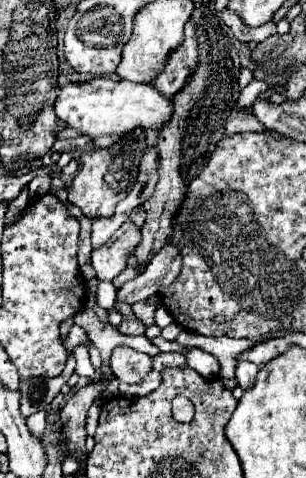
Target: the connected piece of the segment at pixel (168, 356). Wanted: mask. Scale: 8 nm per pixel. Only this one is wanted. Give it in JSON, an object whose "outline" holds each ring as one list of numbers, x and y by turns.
{"outline":[[161,352,151,359,152,369,158,372,161,372,166,367,183,368,188,365,186,358,182,354,176,352]]}

